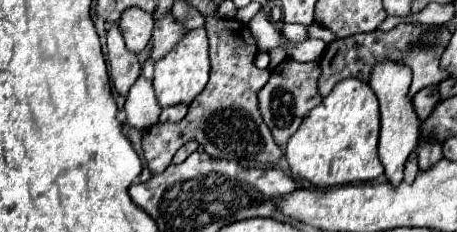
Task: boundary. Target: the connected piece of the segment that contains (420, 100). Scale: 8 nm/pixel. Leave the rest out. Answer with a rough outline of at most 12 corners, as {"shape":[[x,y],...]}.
{"shape":[[436,87],[412,97],[420,121],[432,113],[438,99]]}

